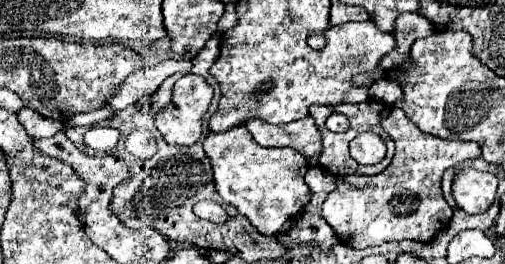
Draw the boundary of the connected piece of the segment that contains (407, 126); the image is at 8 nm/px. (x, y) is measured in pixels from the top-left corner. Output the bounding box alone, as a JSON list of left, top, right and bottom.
[323,108,481,248]

